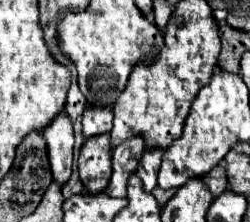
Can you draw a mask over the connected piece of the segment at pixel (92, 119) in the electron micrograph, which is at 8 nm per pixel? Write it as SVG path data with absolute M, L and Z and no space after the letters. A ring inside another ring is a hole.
M90 107L82 117L82 133L84 137L94 137L112 131L112 115L110 107Z

